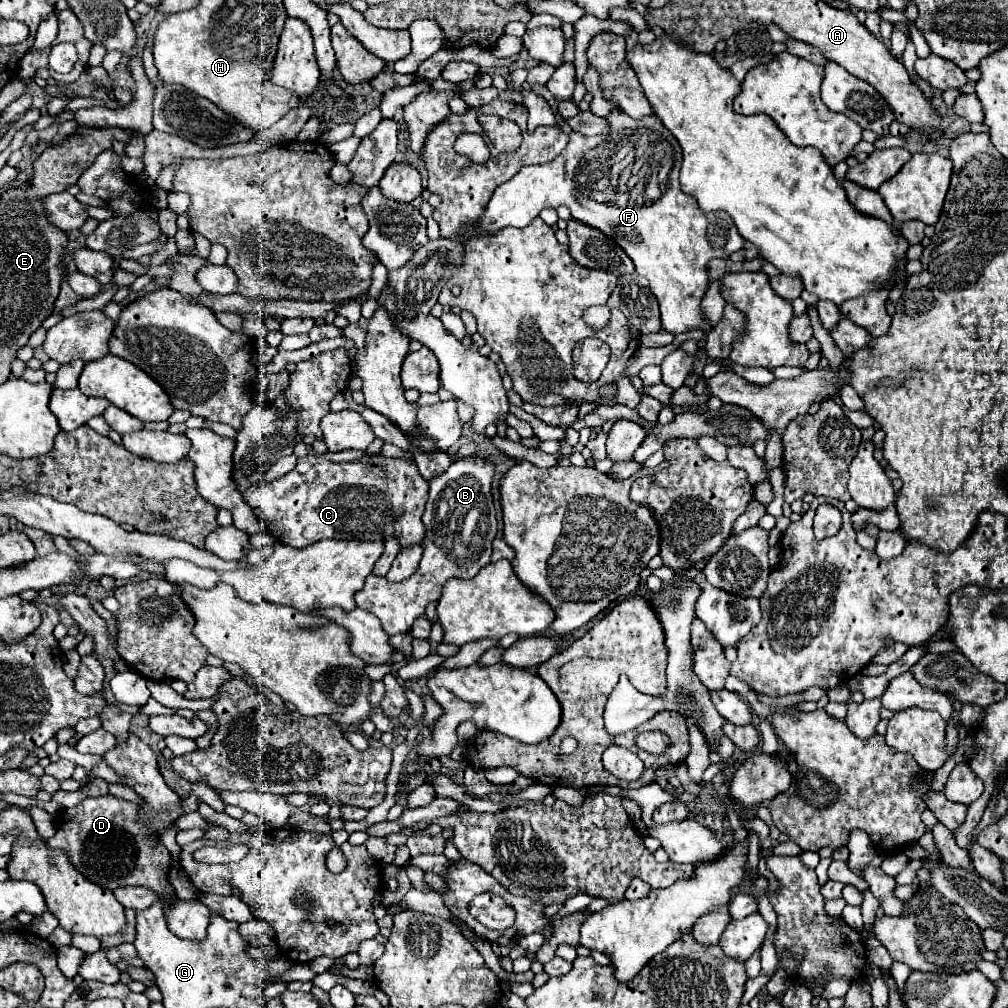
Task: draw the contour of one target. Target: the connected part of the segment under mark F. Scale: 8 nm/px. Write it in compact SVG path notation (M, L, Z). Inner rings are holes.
M614 109L606 115L606 133L586 137L578 131L570 133L566 149L548 163L522 167L510 181L496 187L486 213L480 219L480 229L494 233L504 227L526 227L538 213L548 207L566 205L576 221L592 225L594 229L614 237L614 241L632 259L636 271L650 281L650 291L656 295L662 313L662 329L670 333L684 333L688 329L710 331L700 311L700 301L708 285L706 263L714 257L728 259L730 253L740 251L744 239L740 237L734 221L726 213L704 213L696 199L680 191L678 171L682 163L682 149L674 135L654 115L632 119L630 115Z

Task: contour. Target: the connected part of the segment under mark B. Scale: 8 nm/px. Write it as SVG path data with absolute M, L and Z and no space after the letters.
M466 457L452 463L444 475L428 479L430 491L422 517L426 537L422 541L424 553L420 567L402 583L370 573L364 587L354 597L360 609L374 613L382 621L386 635L408 633L412 623L424 615L426 605L440 599L440 591L448 579L472 579L486 563L490 563L492 541L496 537L496 509L490 493L492 475L494 467L490 463L480 457Z

